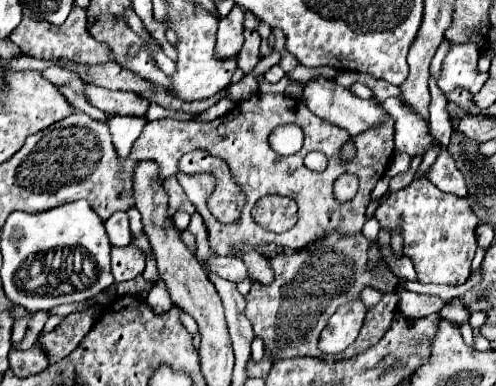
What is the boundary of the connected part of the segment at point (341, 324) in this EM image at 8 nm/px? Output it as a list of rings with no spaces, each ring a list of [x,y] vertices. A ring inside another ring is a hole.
[[[349,302],[337,310],[337,314],[331,316],[327,328],[321,334],[319,348],[327,354],[339,354],[345,350],[345,346],[353,344],[357,338],[357,330],[361,328],[365,308],[361,302]]]

